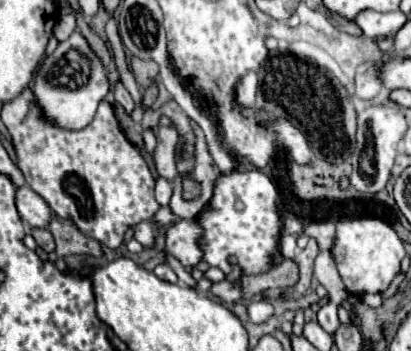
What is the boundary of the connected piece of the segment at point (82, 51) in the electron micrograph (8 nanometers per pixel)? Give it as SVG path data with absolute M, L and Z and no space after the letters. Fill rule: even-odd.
M74 31L66 41L58 45L52 55L44 59L44 65L38 67L32 89L48 119L64 129L84 129L88 123L92 123L100 101L106 99L110 83L100 57L90 49L82 33Z

